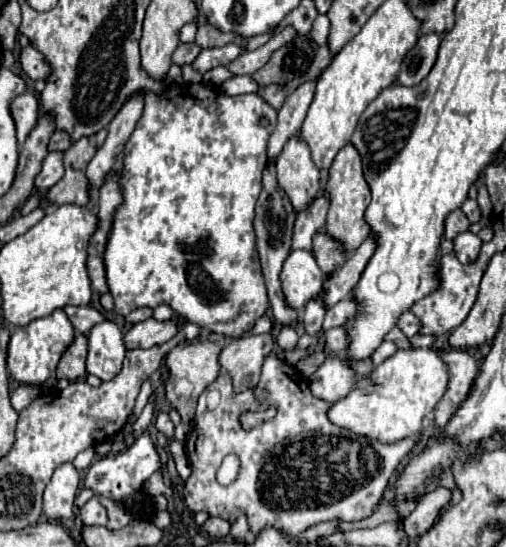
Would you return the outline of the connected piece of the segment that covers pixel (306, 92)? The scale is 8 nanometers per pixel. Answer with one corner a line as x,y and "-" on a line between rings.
304,83
300,85
288,99
286,103
282,105
282,109
278,111
278,125
270,137
270,143
268,143
268,157
270,161
274,161
278,157
278,153
282,151
282,145
294,135
300,131
302,127
302,121
308,113
308,107
314,99
314,89
316,89
316,83

